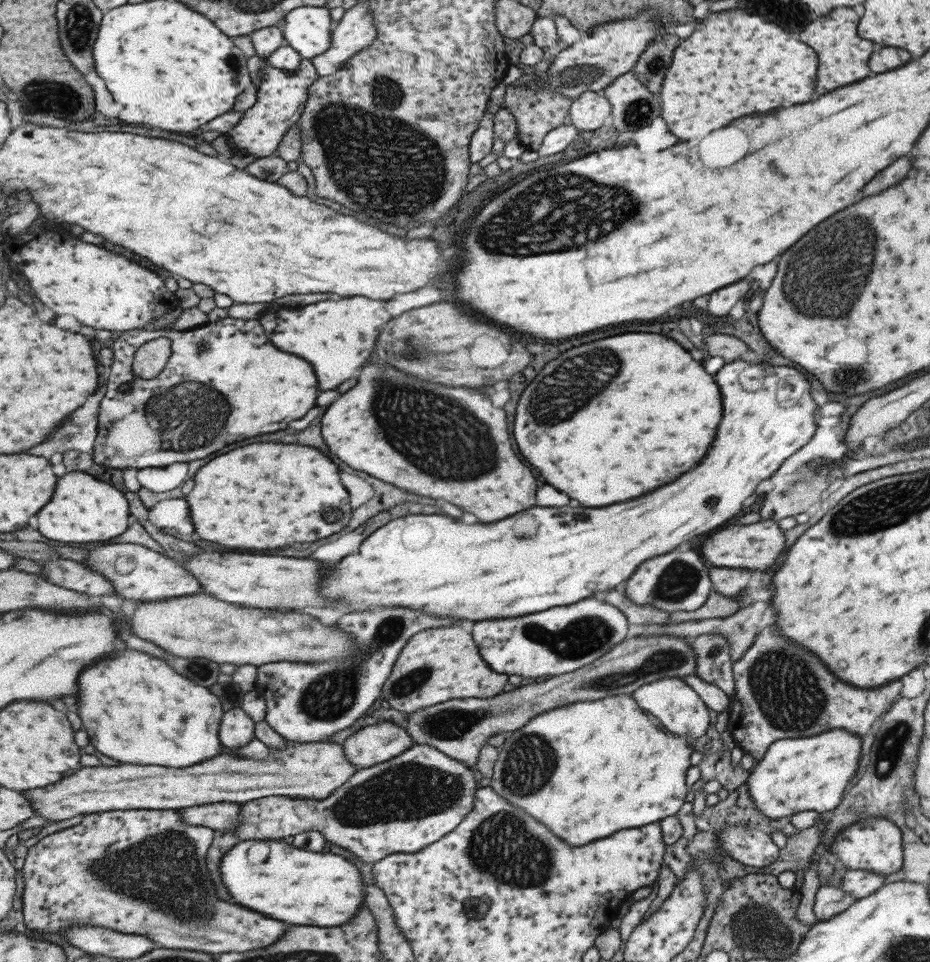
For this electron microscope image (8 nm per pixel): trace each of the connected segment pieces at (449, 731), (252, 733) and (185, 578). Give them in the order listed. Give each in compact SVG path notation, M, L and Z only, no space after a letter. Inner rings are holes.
M673 635L623 639L605 655L585 667L546 678L542 683L528 682L522 688L487 699L453 699L408 714L406 729L417 744L438 748L468 767L477 764L482 748L492 736L511 734L531 719L560 706L595 701L614 695L631 694L639 686L669 677L693 675L695 657L689 641Z
M243 708L229 709L221 728L222 744L229 748L241 748L256 739L256 722Z
M133 543L105 544L97 548L91 548L91 550L87 550L87 553L89 555L87 555L87 560L83 564L89 567L91 571L95 571L109 579L113 583L115 591L125 599L147 602L205 593L203 585L199 583L199 579L195 575L191 575L191 572L185 570L185 566L179 566L175 560L171 560L171 558L163 555L162 552L149 549L145 545Z

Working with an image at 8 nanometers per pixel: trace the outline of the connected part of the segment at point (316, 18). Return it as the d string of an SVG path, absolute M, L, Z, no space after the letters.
M301 7L284 19L287 44L301 53L303 59L314 59L331 48L334 35L331 12L325 7Z

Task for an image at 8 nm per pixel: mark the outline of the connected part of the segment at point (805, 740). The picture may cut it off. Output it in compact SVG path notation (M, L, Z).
M829 730L815 736L774 740L748 772L748 797L755 808L778 819L802 810L822 813L840 803L847 782L855 774L859 758L860 736L846 730Z

